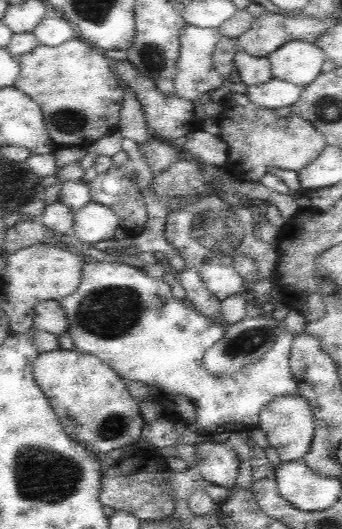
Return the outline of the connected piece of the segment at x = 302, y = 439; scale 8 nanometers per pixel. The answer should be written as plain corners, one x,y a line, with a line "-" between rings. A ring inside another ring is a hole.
298,395
275,397
260,410
257,423
257,427
266,434
266,442
277,451
282,462
298,461
308,453
313,442
315,423
311,405
305,397

